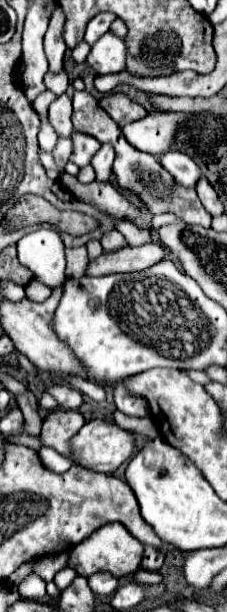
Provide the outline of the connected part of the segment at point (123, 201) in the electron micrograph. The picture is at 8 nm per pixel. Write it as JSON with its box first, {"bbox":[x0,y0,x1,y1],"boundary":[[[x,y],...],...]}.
{"bbox":[61,174,139,220],"boundary":[[[63,174],[61,176],[61,186],[71,192],[77,200],[95,206],[101,212],[107,212],[115,218],[127,218],[127,220],[135,220],[139,216],[139,212],[133,208],[131,202],[127,202],[127,198],[109,182],[89,182],[89,184],[81,184],[77,180],[77,176],[71,174]]]}

